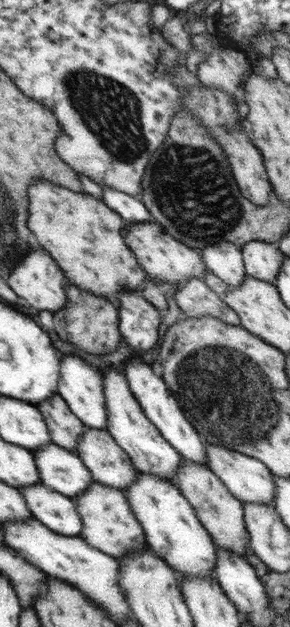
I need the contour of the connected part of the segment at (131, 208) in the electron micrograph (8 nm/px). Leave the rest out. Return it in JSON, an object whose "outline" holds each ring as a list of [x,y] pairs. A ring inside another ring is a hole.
{"outline":[[[102,187],[103,201],[127,220],[128,224],[151,222],[153,219],[145,203],[135,196],[123,193],[115,188]]]}

